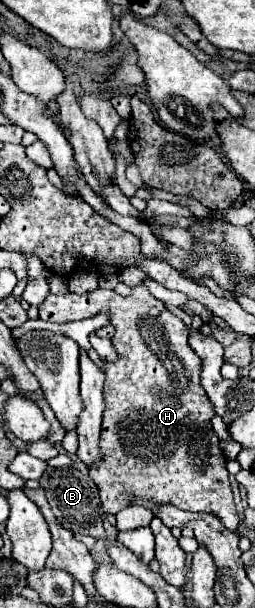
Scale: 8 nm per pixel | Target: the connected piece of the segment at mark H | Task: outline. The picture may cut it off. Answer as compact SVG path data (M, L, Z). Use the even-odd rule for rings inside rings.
M144 284L134 286L130 296L120 296L114 290L94 290L88 294L50 294L40 304L40 318L46 322L64 324L80 314L98 314L106 312L110 324L116 328L112 344L118 350L120 358L114 364L106 364L106 382L104 382L104 402L106 410L102 416L102 434L100 434L100 454L102 462L90 466L90 478L100 490L102 508L106 513L116 515L122 508L132 506L130 496L140 496L154 500L158 504L172 504L188 512L212 512L216 514L226 528L237 533L238 516L232 502L232 488L228 482L226 456L220 448L220 440L212 430L214 408L208 400L202 384L202 360L188 344L188 332L184 322L174 316L160 300L156 300Z

